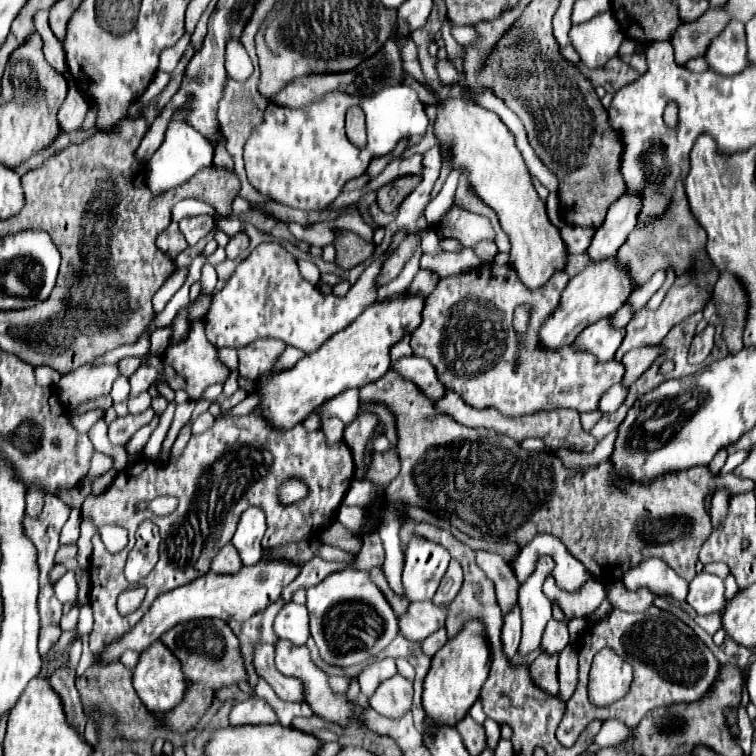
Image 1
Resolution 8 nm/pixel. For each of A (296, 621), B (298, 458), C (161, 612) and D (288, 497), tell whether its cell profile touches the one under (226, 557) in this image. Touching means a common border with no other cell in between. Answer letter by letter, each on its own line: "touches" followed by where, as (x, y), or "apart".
A: apart
B: touches (215, 553)
C: touches (226, 573)
D: apart

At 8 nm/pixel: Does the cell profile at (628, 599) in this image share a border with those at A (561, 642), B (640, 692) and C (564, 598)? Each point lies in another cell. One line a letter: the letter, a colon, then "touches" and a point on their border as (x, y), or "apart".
A: apart
B: touches (633, 612)
C: touches (605, 591)

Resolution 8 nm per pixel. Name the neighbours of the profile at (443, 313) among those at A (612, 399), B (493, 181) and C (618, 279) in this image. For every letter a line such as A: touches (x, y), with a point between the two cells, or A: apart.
A: touches (605, 392)
B: touches (525, 284)
C: touches (546, 317)

